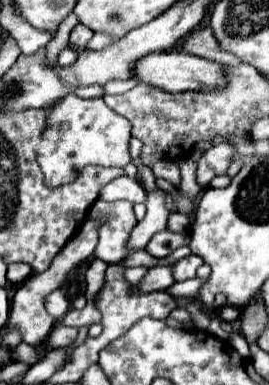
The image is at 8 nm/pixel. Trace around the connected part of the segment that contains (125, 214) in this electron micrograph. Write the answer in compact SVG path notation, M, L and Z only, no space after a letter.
M98 199L90 209L90 219L104 217L106 223L100 227L100 241L94 251L94 257L106 261L106 263L118 263L126 259L134 249L126 247L130 233L136 225L136 217L132 211L130 201L102 201Z

